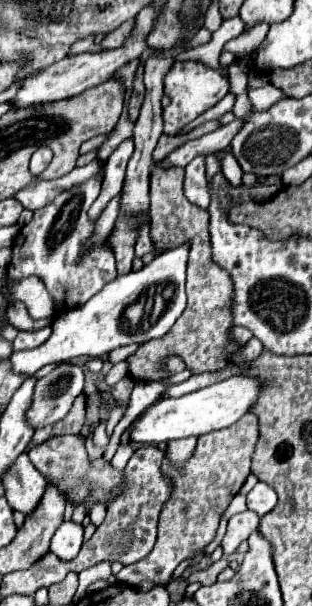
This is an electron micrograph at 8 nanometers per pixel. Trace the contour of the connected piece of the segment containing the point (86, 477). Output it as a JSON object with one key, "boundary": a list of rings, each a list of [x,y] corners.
{"boundary":[[[52,436],[48,442],[42,442],[42,444],[34,446],[34,448],[30,448],[28,456],[30,456],[30,462],[48,480],[52,480],[62,492],[66,492],[68,498],[74,500],[74,504],[86,502],[88,512],[90,512],[90,506],[96,500],[108,504],[112,486],[120,484],[120,480],[122,480],[122,472],[112,470],[110,464],[104,464],[102,460],[96,460],[94,464],[90,464],[84,442],[78,436]]]}

